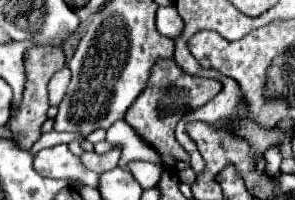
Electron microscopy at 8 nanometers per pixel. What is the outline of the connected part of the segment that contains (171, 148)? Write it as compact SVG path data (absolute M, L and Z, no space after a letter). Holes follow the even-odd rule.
M158 63L156 71L152 71L152 79L150 79L148 87L144 89L144 95L140 95L140 99L136 99L136 103L126 111L124 119L128 125L132 125L138 131L138 135L144 141L148 141L152 147L156 147L160 151L162 161L168 171L182 171L182 169L190 167L190 157L180 147L180 143L174 139L174 127L186 111L208 103L218 93L220 93L220 83L216 79L184 75L174 63ZM164 101L174 101L172 109L170 109L170 105L166 107Z

